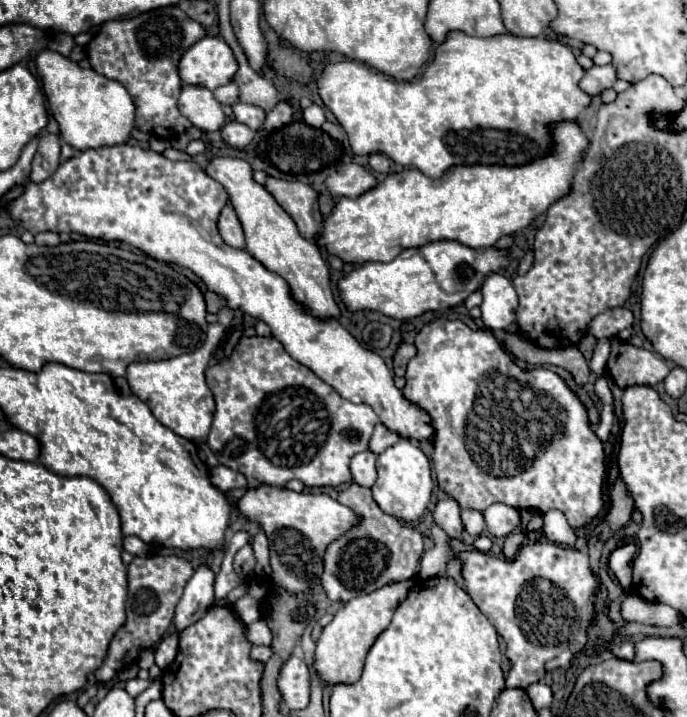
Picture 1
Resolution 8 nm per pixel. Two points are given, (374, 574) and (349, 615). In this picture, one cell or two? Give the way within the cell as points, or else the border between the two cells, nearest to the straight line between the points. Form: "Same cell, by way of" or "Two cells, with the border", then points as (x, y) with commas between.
Two cells, with the border (341, 605), (348, 603), (351, 599), (356, 599), (358, 596), (369, 595), (369, 593), (386, 587), (388, 584), (414, 579)

